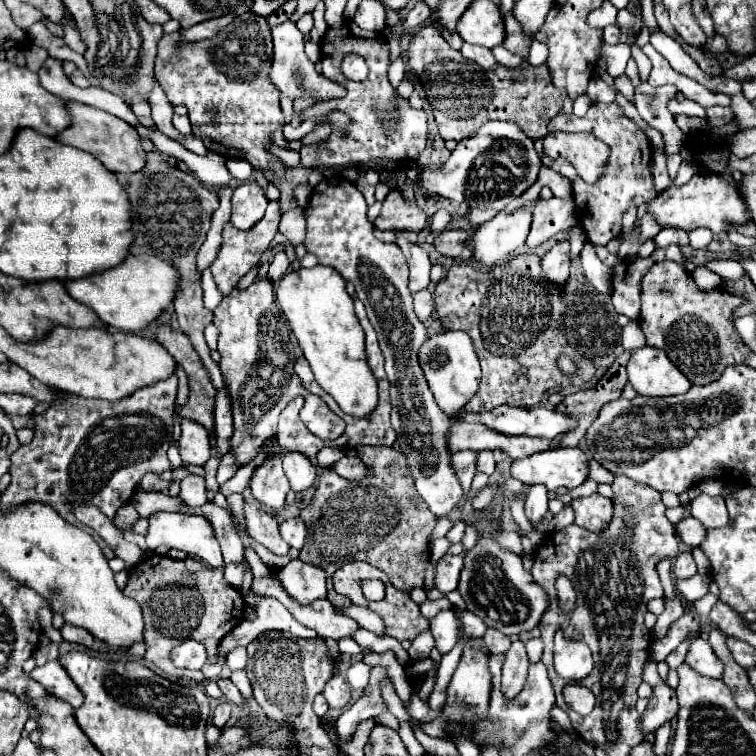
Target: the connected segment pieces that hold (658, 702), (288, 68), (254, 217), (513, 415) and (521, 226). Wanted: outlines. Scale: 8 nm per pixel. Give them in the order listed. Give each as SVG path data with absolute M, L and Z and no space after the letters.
M649 661L645 665L643 681L647 681L653 687L653 697L649 699L649 705L641 715L641 731L643 735L647 735L677 715L677 697L675 691L657 675L655 661Z
M285 21L279 23L275 27L271 27L271 35L273 35L273 67L271 67L271 81L277 85L279 91L283 91L289 99L295 97L303 97L307 93L315 93L317 99L329 99L329 97L341 97L345 95L345 89L341 89L341 85L331 83L329 79L325 79L323 75L319 75L313 67L313 63L307 59L305 51L303 51L303 33L297 29L297 25L293 21Z
M245 181L235 187L233 191L233 211L231 211L231 223L237 229L249 229L255 225L267 207L265 191L255 181Z
M501 405L493 411L485 413L467 413L463 411L455 421L467 423L483 423L489 429L495 429L503 435L529 435L529 437L559 437L561 433L573 429L575 421L547 409L543 405L531 409L517 409L509 405Z
M519 209L513 213L501 211L471 233L467 247L473 251L473 259L479 261L485 269L505 265L523 247L529 225L531 209Z

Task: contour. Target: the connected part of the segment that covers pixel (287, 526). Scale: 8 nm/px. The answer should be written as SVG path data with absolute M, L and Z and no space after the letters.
M293 517L293 519L287 519L279 525L281 529L281 535L283 539L295 547L295 549L301 549L303 543L305 543L305 535L307 535L307 529L305 529L305 523L301 517Z

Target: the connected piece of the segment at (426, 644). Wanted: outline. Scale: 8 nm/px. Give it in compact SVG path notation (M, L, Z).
M425 631L425 633L421 633L421 637L417 637L413 643L411 643L411 647L409 647L409 657L412 660L422 660L430 655L430 650L435 647L435 640L432 633L429 631Z

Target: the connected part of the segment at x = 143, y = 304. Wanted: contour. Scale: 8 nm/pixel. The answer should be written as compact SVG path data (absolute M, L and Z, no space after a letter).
M127 255L119 265L85 275L81 279L65 281L67 293L79 303L87 305L97 313L97 317L117 329L137 331L147 327L159 313L175 299L177 273L175 269L153 255Z

